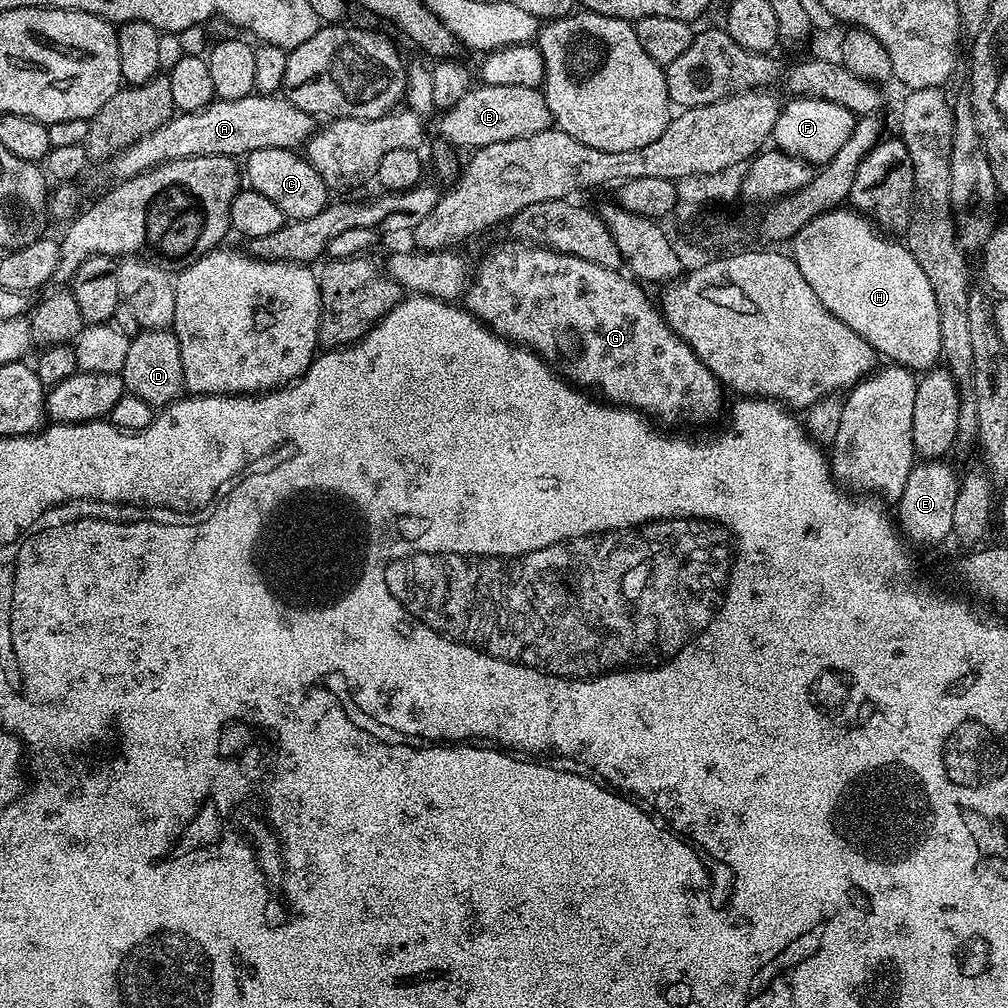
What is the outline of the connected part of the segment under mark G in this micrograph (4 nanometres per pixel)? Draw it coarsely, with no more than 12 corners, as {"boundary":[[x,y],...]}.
{"boundary":[[504,244],[463,307],[664,424],[725,389],[631,275]]}

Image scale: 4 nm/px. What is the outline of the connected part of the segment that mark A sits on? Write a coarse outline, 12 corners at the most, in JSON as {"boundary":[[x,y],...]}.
{"boundary":[[280,94],[215,99],[112,157],[113,181],[167,160],[299,149],[317,117]]}

